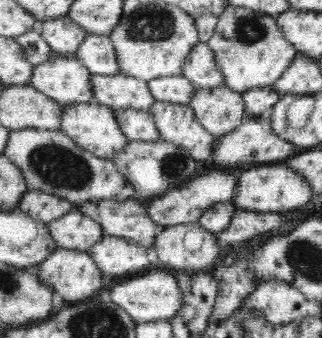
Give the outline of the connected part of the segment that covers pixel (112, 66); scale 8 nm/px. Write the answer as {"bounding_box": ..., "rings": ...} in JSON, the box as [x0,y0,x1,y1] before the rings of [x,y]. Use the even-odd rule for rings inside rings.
{"bounding_box":[74,33,120,75],"rings":[[[87,33],[74,56],[78,57],[92,75],[120,75],[116,51],[109,36]]]}

